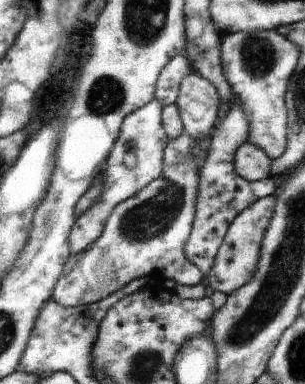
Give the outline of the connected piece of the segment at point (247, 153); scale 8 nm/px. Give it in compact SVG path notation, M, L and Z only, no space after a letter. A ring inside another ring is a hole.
M247 141L238 147L233 164L237 175L247 181L262 184L270 175L272 160L260 147Z

